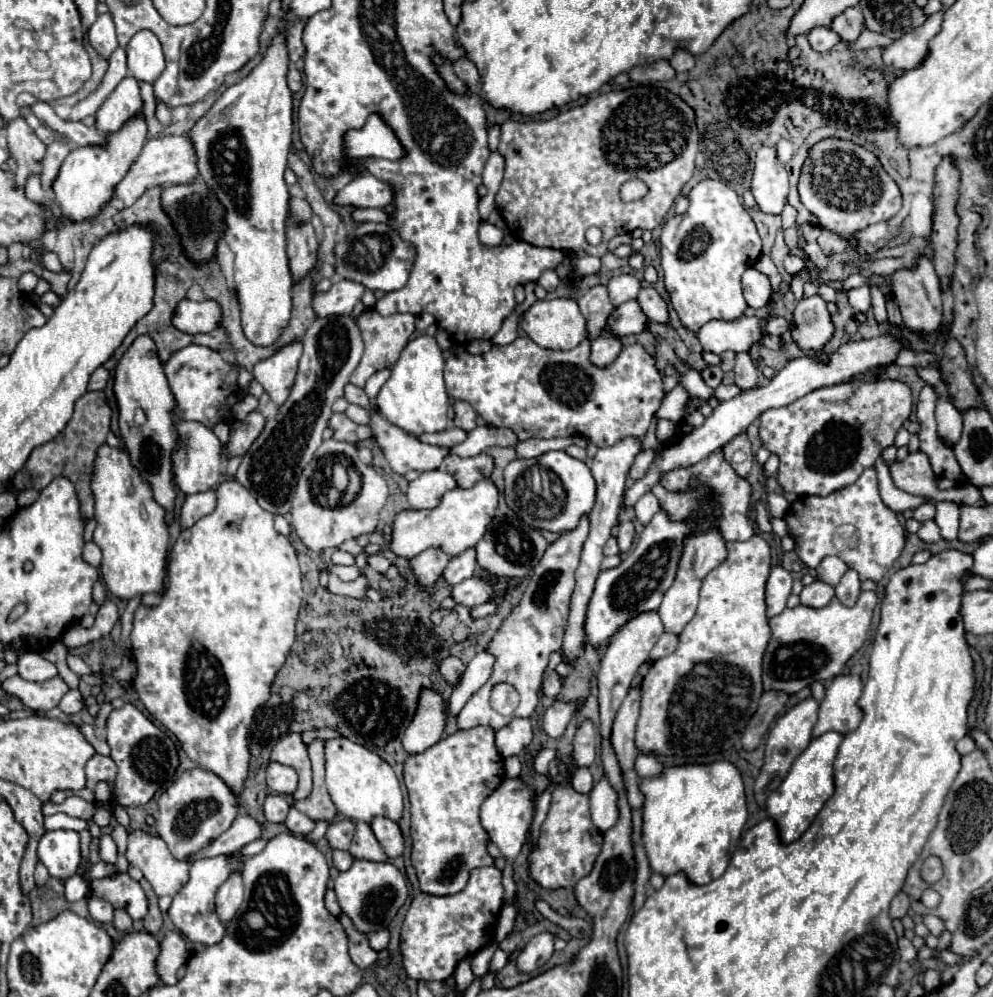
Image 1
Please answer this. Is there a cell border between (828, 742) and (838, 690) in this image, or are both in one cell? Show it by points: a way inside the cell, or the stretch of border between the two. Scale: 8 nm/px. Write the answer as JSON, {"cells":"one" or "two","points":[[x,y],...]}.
{"cells":"two","points":[[812,737],[819,737],[819,735],[822,735],[823,733],[828,733],[829,731],[838,731],[839,733],[844,734]]}

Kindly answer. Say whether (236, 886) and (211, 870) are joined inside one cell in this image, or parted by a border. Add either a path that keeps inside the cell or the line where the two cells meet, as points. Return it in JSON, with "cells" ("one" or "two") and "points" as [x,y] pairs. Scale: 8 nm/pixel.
{"cells":"two","points":[[226,926],[218,922],[216,918],[214,904],[216,892],[230,876],[240,872]]}

